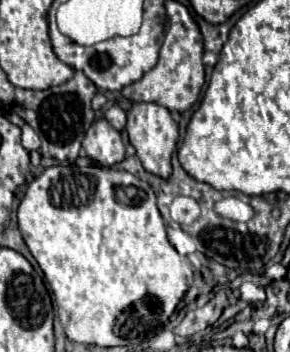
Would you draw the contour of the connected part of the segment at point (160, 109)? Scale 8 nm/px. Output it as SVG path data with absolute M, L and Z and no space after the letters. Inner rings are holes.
M152 102L132 104L132 108L128 110L126 132L130 136L130 144L136 148L136 156L140 158L144 170L166 180L172 174L170 158L172 158L172 152L174 152L176 142L178 142L178 126L172 120L170 112L164 106L152 104Z

